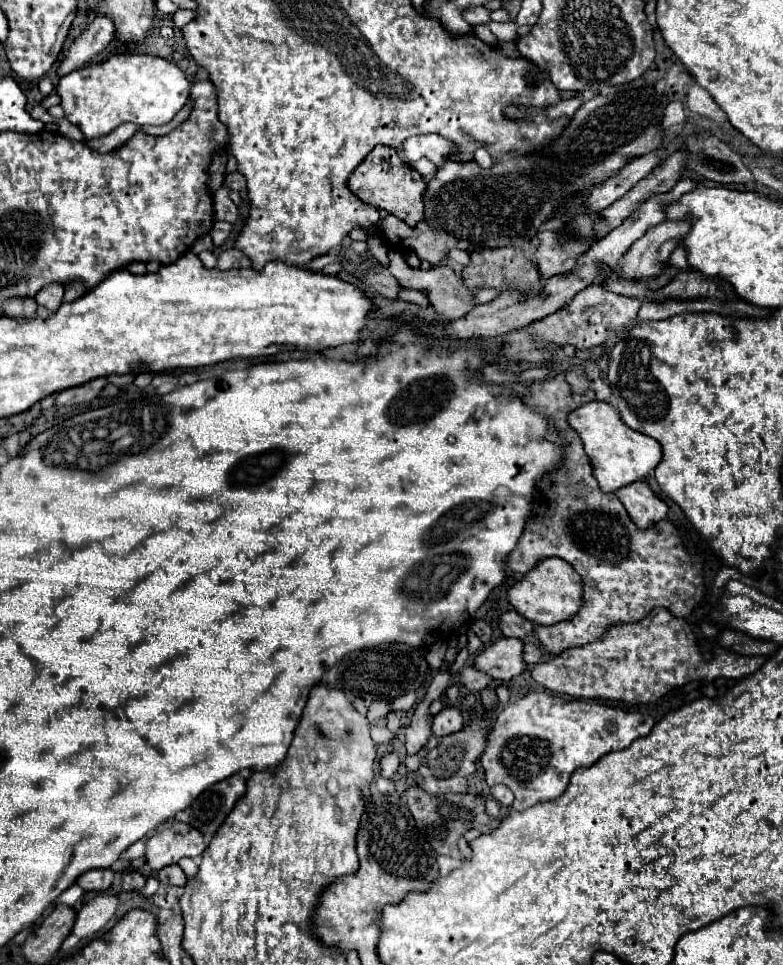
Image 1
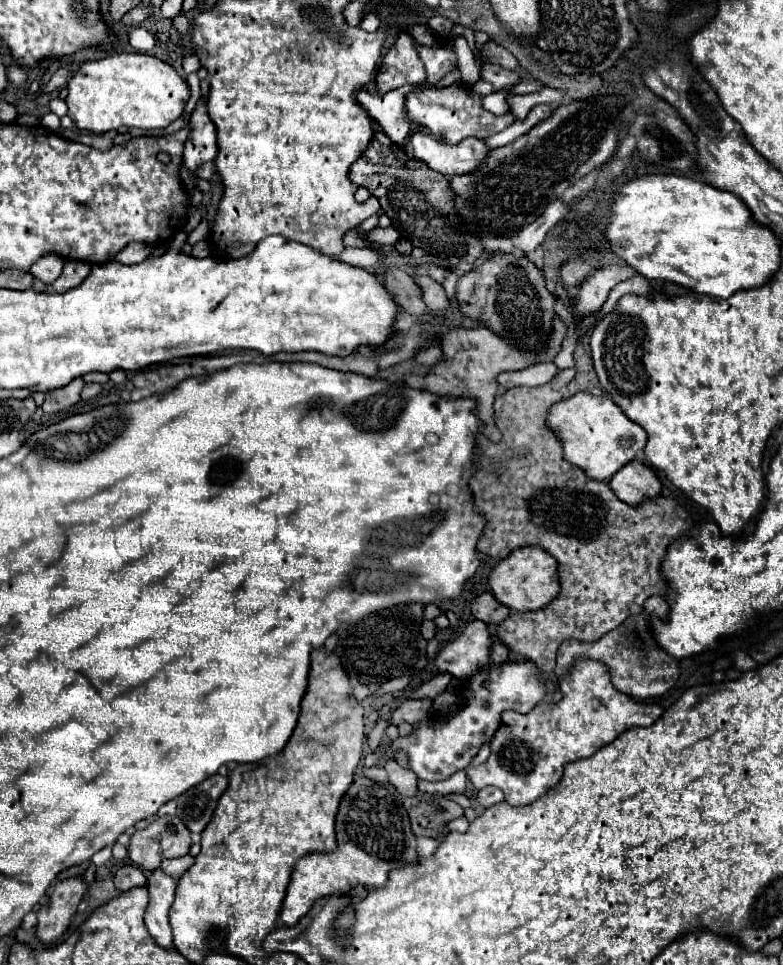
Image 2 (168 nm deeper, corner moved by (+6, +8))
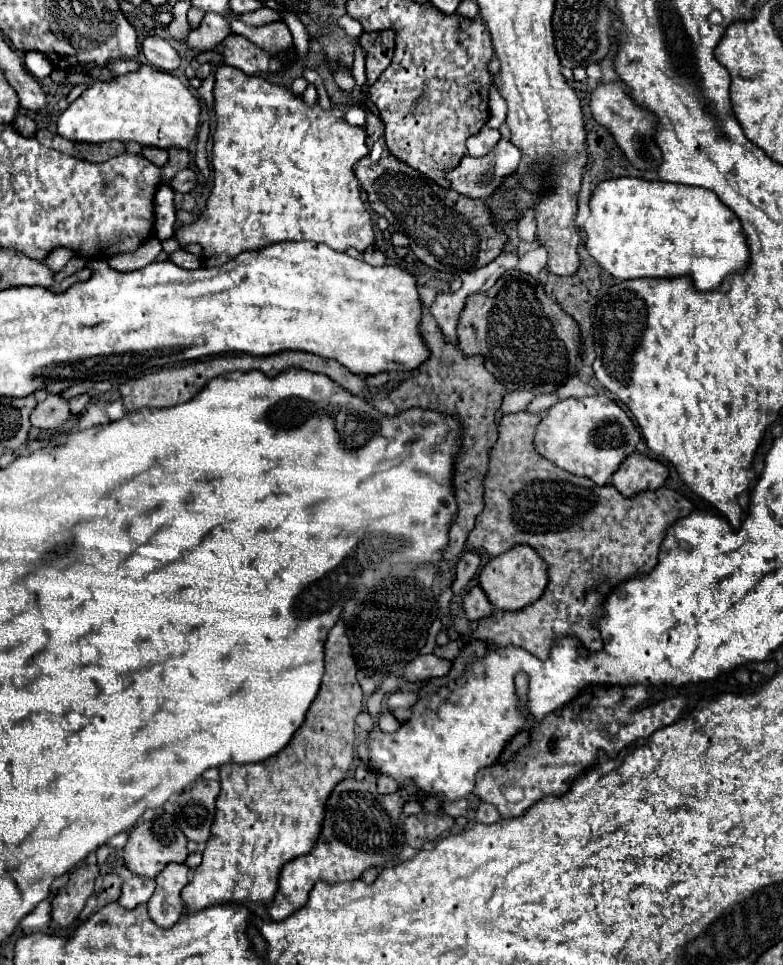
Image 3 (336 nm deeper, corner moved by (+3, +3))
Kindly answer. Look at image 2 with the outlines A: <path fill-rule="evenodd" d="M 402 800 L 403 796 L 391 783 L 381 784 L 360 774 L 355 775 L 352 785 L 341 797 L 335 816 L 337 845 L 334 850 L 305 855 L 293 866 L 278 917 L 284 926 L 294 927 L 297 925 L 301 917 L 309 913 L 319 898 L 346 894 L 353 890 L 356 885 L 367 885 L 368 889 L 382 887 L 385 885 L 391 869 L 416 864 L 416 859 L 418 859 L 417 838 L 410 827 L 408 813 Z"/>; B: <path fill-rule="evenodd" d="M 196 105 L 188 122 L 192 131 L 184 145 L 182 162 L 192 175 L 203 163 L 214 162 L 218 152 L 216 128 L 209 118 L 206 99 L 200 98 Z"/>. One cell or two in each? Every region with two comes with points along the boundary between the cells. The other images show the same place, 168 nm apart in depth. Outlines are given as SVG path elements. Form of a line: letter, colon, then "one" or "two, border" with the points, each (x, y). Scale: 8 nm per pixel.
A: one
B: one

